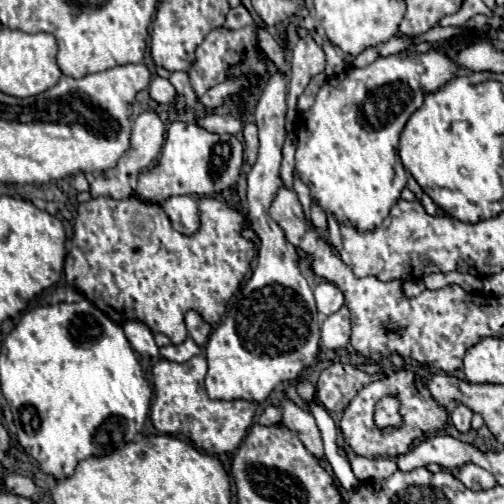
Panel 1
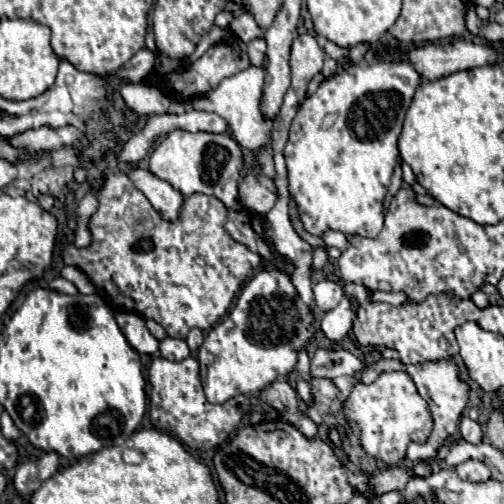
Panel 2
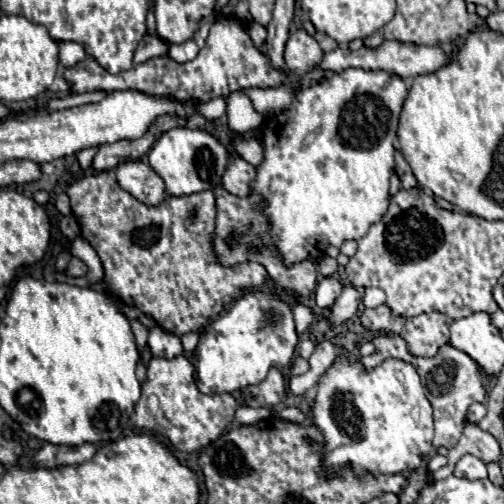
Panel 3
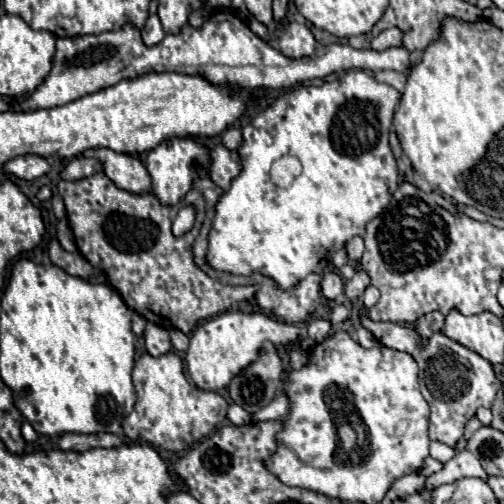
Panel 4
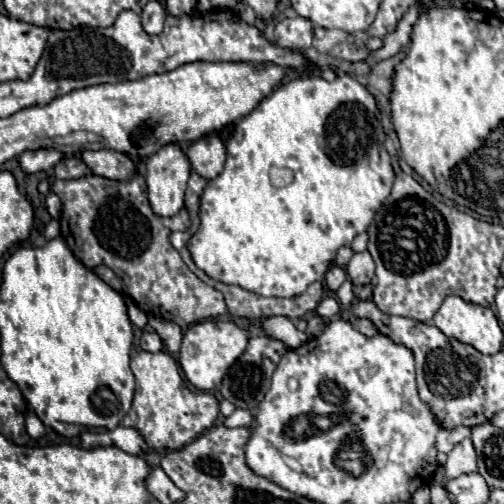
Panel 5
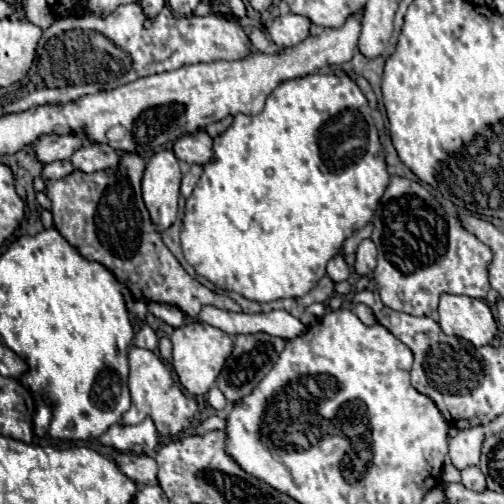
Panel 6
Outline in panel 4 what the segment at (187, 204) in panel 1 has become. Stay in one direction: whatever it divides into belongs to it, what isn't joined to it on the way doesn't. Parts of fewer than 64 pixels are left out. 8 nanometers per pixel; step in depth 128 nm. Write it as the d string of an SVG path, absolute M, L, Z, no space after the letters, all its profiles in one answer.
M108 148L90 150L90 158L98 158L104 164L104 174L122 190L128 190L132 194L148 194L152 192L152 178L146 170L146 166L130 156L130 154L118 154Z

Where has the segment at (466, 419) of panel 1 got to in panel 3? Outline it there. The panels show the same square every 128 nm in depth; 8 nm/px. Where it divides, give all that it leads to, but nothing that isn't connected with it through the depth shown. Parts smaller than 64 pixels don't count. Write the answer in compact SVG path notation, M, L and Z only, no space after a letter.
M466 424L462 438L458 440L458 444L450 450L448 454L448 464L436 472L432 472L430 476L434 480L442 480L446 476L450 476L454 472L456 462L464 456L464 454L474 454L484 462L500 462L500 446L496 442L496 438L488 432L484 432L480 426L476 424Z

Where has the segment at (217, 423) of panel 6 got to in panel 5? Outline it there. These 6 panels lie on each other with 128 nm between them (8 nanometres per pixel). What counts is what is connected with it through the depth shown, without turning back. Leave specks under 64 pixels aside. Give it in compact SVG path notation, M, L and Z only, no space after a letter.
M238 408L232 416L228 416L226 418L226 426L228 428L238 428L238 426L248 426L248 424L252 424L254 422L254 414L250 412L250 410L242 410L242 408Z

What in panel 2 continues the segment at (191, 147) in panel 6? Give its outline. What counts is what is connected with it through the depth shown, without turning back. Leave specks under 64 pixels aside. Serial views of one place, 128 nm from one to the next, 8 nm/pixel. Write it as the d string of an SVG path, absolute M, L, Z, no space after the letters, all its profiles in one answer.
M246 174L244 180L238 184L238 190L240 190L240 196L242 196L242 202L246 208L258 212L258 214L268 214L276 200L278 200L278 190L276 190L276 184L266 178L264 174Z

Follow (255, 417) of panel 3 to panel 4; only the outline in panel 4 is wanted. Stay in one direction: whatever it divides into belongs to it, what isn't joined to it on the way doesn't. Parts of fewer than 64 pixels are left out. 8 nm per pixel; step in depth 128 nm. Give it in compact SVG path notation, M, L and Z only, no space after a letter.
M230 404L230 408L228 408L228 420L232 424L236 424L236 426L242 426L242 424L250 424L252 422L252 414L248 414L238 404Z

